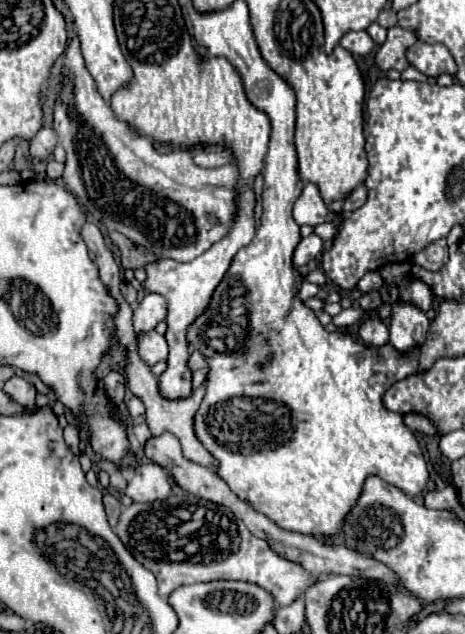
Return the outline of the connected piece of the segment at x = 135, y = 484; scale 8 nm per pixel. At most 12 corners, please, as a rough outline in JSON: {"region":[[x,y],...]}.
{"region":[[154,462],[134,468],[124,494],[134,502],[166,500],[170,476]]}

